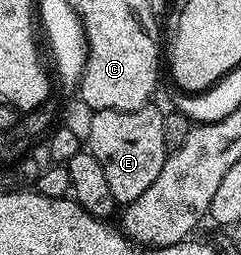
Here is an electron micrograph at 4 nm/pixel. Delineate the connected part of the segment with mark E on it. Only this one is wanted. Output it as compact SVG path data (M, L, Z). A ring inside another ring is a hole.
M148 104L136 111L100 109L92 115L92 127L84 141L88 151L100 159L115 202L129 203L144 195L156 175L160 175L160 167L164 167L168 156L166 121L161 111L154 108L153 104Z

